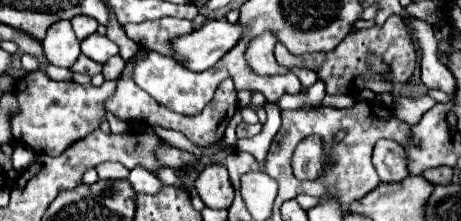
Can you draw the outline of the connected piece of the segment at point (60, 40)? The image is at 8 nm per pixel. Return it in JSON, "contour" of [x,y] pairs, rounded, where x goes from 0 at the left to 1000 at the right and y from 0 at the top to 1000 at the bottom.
{"contour":[[[130,90],[104,127],[100,172],[91,181],[95,253],[108,290],[130,308],[156,308],[174,253],[174,190],[156,145],[152,90]]]}

